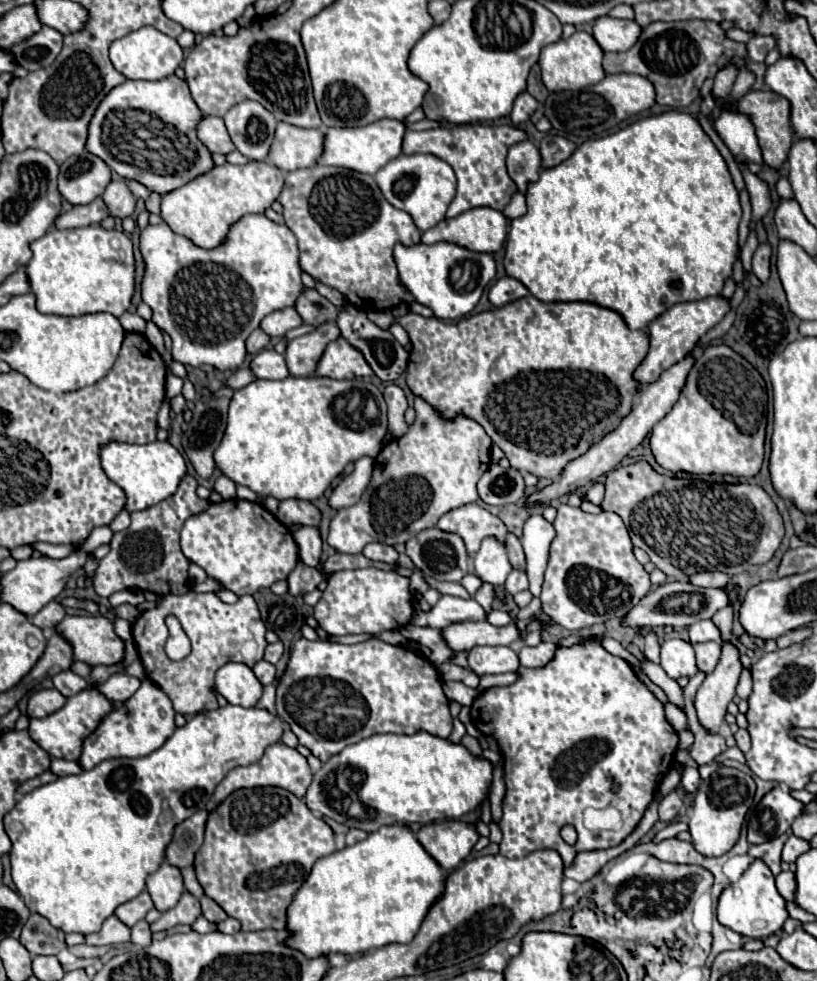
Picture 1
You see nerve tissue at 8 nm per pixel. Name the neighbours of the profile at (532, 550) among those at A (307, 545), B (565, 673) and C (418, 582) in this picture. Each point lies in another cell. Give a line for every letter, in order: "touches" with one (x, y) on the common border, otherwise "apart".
A: apart
B: apart
C: apart

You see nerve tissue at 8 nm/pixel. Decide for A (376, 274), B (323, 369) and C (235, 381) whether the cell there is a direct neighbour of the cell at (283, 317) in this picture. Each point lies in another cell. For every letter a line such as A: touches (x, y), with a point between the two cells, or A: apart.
A: apart
B: apart
C: apart

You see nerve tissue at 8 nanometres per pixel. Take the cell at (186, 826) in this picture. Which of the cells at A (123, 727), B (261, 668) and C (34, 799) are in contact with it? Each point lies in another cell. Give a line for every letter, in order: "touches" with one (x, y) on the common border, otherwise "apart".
A: apart
B: apart
C: touches (175, 827)

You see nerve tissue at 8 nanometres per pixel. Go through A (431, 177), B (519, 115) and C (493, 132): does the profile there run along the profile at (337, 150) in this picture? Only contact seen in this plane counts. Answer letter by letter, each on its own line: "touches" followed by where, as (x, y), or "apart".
A: touches (387, 163)
B: apart
C: touches (401, 141)

